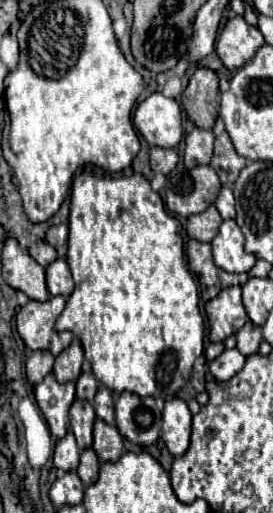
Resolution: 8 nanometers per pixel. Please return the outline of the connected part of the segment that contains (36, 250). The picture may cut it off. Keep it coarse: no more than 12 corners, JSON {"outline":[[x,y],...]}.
{"outline":[[46,240],[30,246],[30,256],[48,266],[56,260],[56,250]]}

